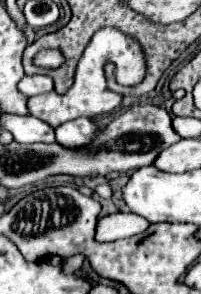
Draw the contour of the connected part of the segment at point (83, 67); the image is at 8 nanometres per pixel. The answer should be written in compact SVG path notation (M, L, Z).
M102 27L98 29L90 43L86 45L80 61L78 61L78 67L76 67L76 75L74 75L74 83L72 87L58 95L56 91L52 93L46 93L46 95L36 95L36 97L30 97L28 99L28 109L34 117L38 117L40 121L48 123L50 127L60 127L62 123L66 121L72 121L72 119L78 119L78 117L98 117L98 115L104 115L104 113L110 113L112 109L116 109L122 101L122 97L118 93L112 93L108 87L106 87L106 79L104 79L104 63L106 61L112 61L116 65L116 83L124 85L124 87L134 87L138 85L144 75L146 75L146 57L144 57L144 49L142 45L134 39L134 37L128 37L126 33L122 33L120 29L116 27Z

